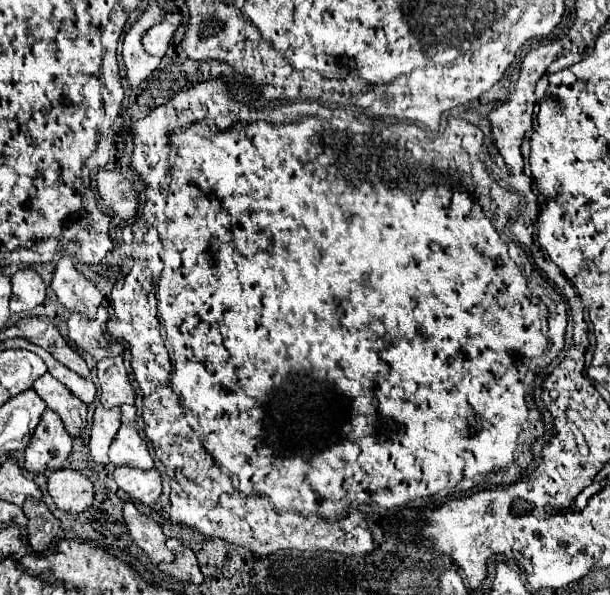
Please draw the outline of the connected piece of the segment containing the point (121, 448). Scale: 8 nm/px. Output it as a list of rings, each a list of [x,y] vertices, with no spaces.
[[[123,404],[121,406],[121,428],[109,448],[109,462],[113,466],[135,466],[141,470],[151,470],[153,468],[153,458],[149,454],[147,442],[139,436],[137,422],[135,422],[135,406]]]

